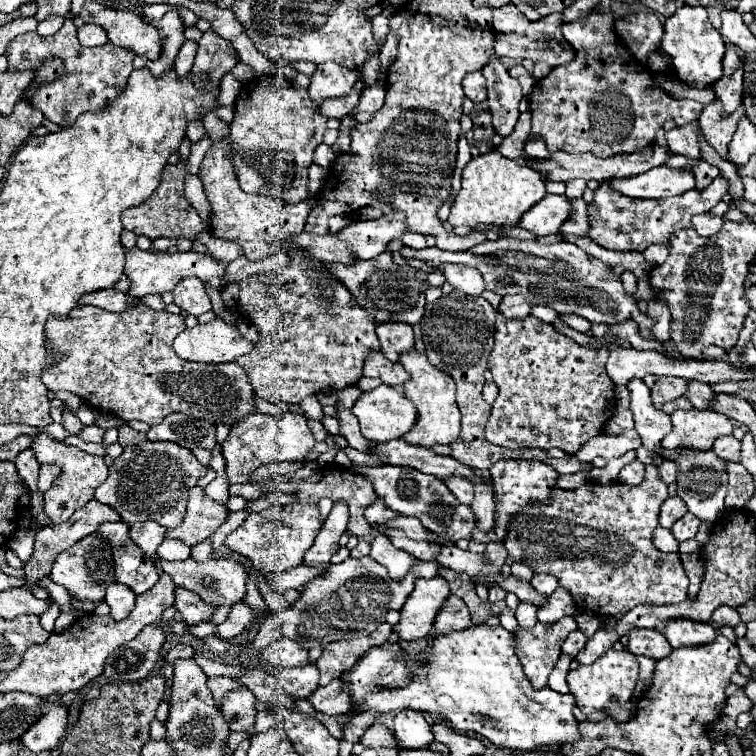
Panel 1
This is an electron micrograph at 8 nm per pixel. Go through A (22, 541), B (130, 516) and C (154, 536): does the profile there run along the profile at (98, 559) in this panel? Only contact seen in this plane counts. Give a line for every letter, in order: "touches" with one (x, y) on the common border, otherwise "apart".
A: apart
B: apart
C: apart

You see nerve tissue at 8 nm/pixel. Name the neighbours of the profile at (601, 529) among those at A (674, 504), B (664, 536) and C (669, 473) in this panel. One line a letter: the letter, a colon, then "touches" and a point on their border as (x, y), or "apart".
A: touches (659, 510)
B: touches (656, 546)
C: touches (660, 476)

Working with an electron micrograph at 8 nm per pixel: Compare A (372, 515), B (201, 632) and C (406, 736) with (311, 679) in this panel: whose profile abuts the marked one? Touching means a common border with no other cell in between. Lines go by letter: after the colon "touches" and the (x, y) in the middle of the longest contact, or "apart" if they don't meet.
A: apart
B: apart
C: apart

